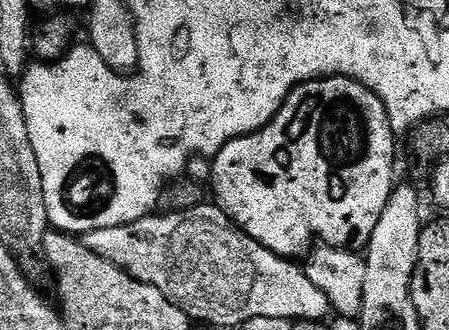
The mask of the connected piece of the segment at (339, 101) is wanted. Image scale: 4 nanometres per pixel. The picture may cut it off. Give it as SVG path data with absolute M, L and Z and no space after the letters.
M321 77L319 81L306 81L290 92L288 99L278 109L278 114L263 129L232 139L221 151L214 154L212 164L214 164L215 198L213 200L252 239L258 240L268 251L283 258L301 259L302 256L305 258L315 244L314 237L319 237L322 240L319 242L330 247L346 247L351 244L350 236L354 233L355 243L353 244L365 247L370 243L372 231L376 231L376 223L380 223L380 215L384 215L384 207L388 207L388 199L396 184L394 140L396 140L396 134L390 126L384 103L371 89L364 87L358 81L353 81L350 77Z

